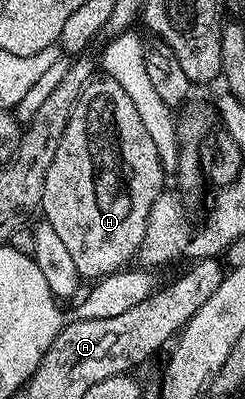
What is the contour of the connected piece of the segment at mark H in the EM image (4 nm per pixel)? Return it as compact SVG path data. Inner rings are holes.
M106 77L92 78L71 111L61 145L57 145L53 165L49 165L49 173L45 173L41 204L42 218L53 225L57 237L61 237L61 241L69 248L80 280L103 279L114 271L124 270L132 262L130 259L134 260L138 256L149 221L149 211L153 209L153 201L157 201L159 192L164 190L163 182L165 176L157 157L157 145L153 145L133 101L129 101L129 93L125 93L117 81Z

